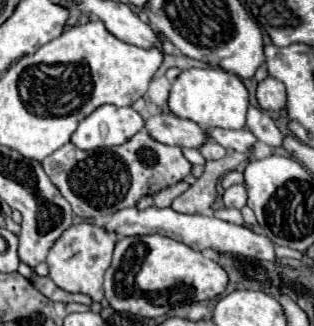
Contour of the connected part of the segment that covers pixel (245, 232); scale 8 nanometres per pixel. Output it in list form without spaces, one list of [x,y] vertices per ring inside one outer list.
[[[151,206],[147,210],[137,210],[137,208],[125,208],[119,210],[111,216],[111,220],[105,224],[107,230],[115,230],[119,236],[141,236],[141,234],[163,234],[173,240],[179,240],[187,244],[193,250],[213,250],[217,254],[227,254],[235,252],[241,256],[253,256],[259,260],[275,262],[275,244],[263,236],[257,234],[245,226],[237,226],[225,220],[219,220],[215,216],[203,216],[203,214],[179,214],[171,208],[157,208]]]

